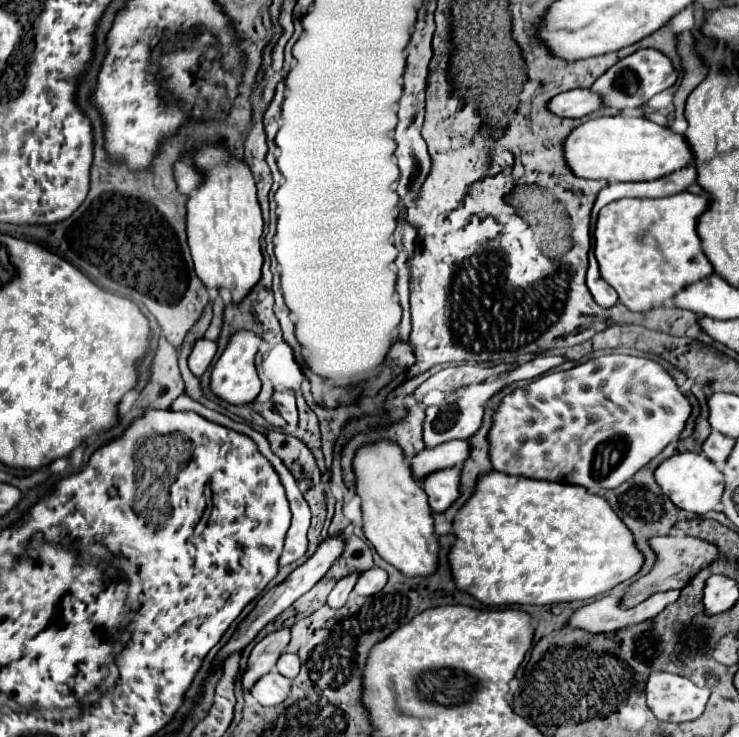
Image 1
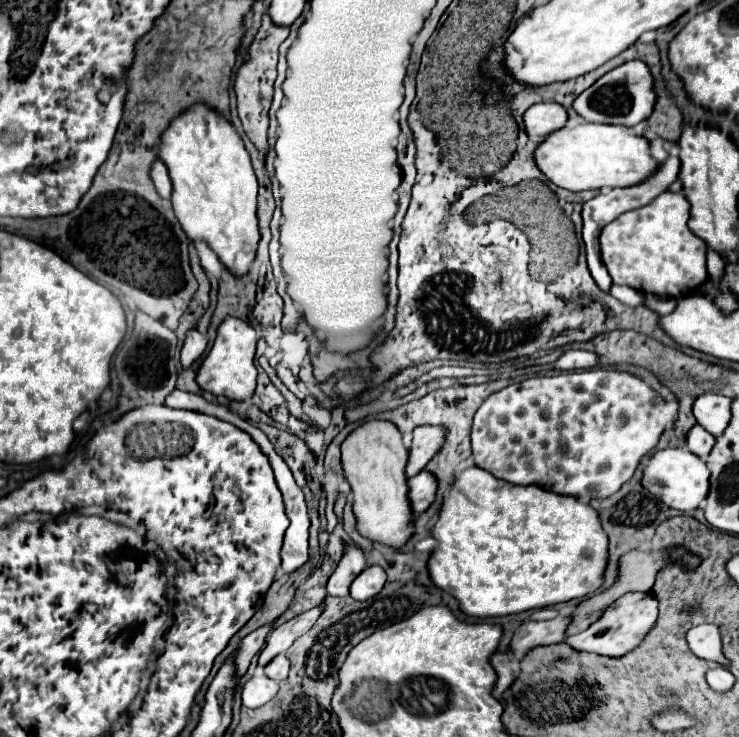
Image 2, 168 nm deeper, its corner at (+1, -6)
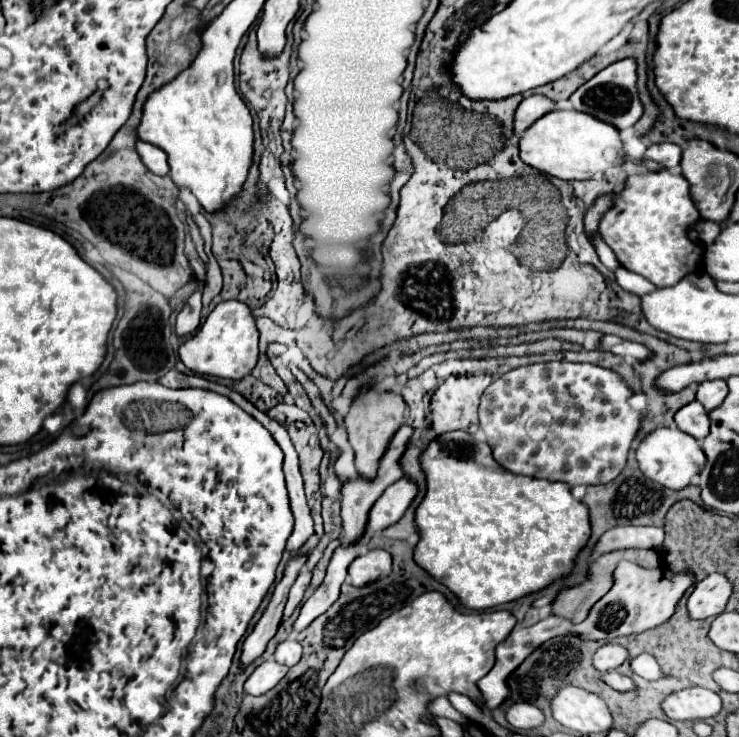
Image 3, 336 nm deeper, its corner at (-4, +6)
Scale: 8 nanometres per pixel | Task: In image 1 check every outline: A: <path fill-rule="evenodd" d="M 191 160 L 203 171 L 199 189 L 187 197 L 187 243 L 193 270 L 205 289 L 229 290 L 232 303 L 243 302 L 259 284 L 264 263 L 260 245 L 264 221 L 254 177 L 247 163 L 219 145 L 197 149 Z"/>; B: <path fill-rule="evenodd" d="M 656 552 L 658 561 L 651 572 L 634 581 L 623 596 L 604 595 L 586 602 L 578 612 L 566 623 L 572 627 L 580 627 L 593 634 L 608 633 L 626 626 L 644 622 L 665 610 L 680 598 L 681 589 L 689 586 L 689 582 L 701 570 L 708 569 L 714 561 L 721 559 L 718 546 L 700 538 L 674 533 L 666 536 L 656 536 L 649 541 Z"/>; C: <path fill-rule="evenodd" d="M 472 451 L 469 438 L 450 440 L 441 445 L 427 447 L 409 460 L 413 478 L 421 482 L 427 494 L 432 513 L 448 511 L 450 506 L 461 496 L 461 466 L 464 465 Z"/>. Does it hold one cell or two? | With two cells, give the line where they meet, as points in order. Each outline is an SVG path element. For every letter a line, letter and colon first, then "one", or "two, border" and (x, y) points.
A: one
B: two, border (680, 589), (673, 588), (659, 591), (629, 607), (624, 607), (620, 604), (621, 597)
C: two, border (460, 467), (440, 469), (437, 472), (430, 473), (421, 482)

